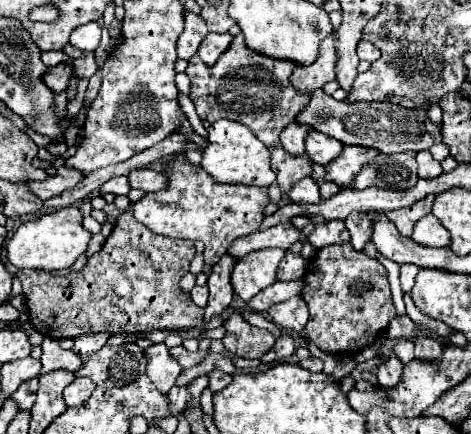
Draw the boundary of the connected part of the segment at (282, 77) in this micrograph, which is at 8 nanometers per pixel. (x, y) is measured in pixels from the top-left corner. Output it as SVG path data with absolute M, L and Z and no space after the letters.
M236 34L232 38L232 44L228 50L218 58L218 62L208 68L202 64L198 56L190 58L190 66L186 70L190 82L192 82L192 92L190 98L196 106L196 112L200 120L206 122L216 122L220 118L236 120L244 126L248 126L254 136L266 144L272 152L272 170L278 176L278 186L282 192L288 192L292 184L298 180L306 178L312 174L312 162L306 154L302 156L290 156L288 152L282 150L280 146L280 132L294 122L296 114L308 104L310 94L298 94L292 84L290 84L290 74L294 70L294 62L284 62L284 60L274 60L268 56L262 56L248 46L244 46L244 36Z

